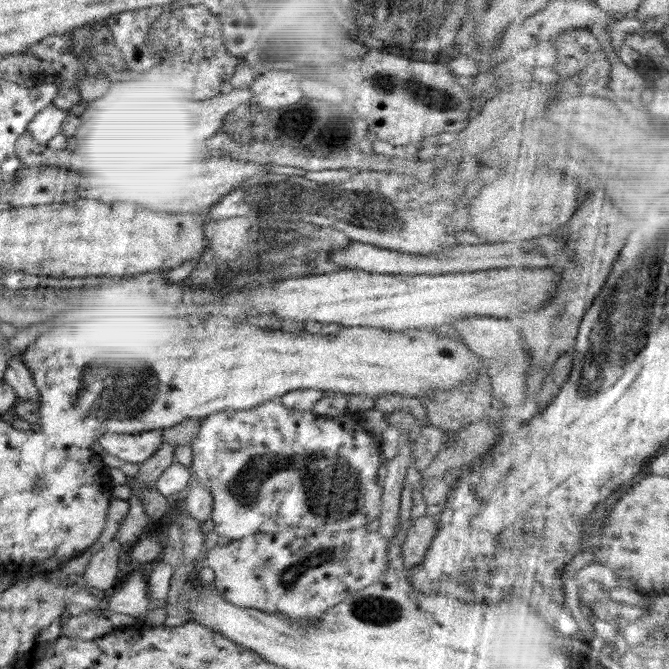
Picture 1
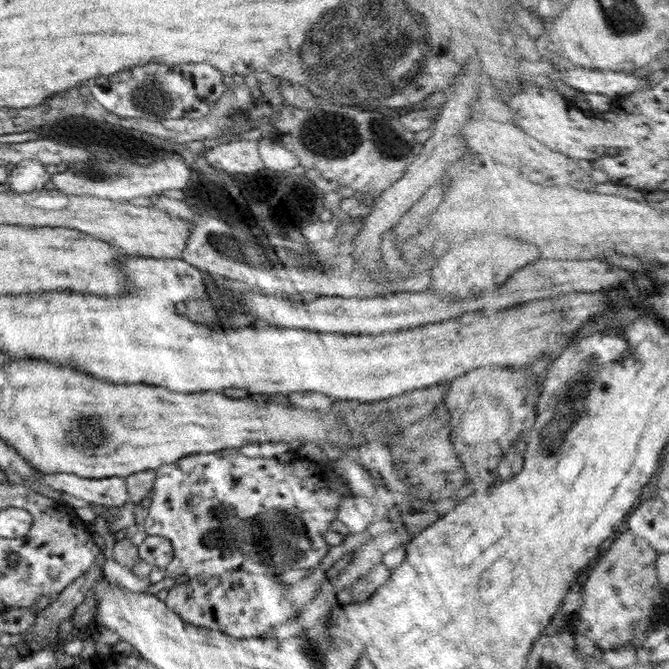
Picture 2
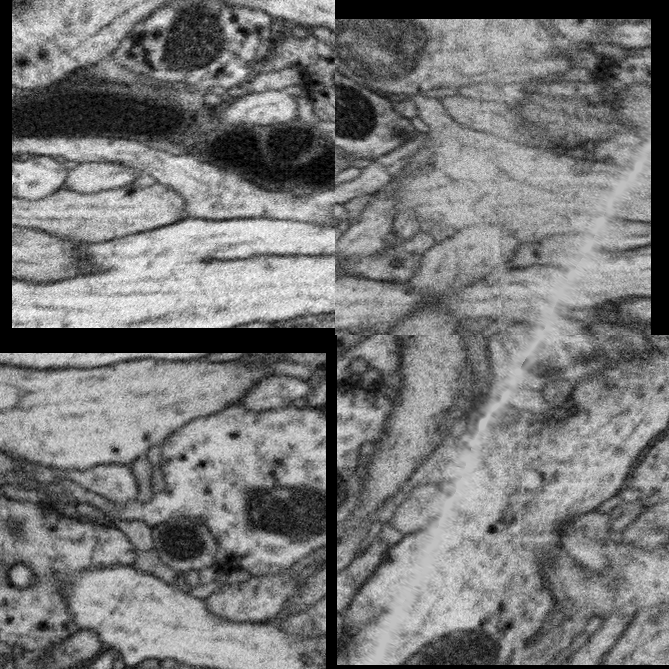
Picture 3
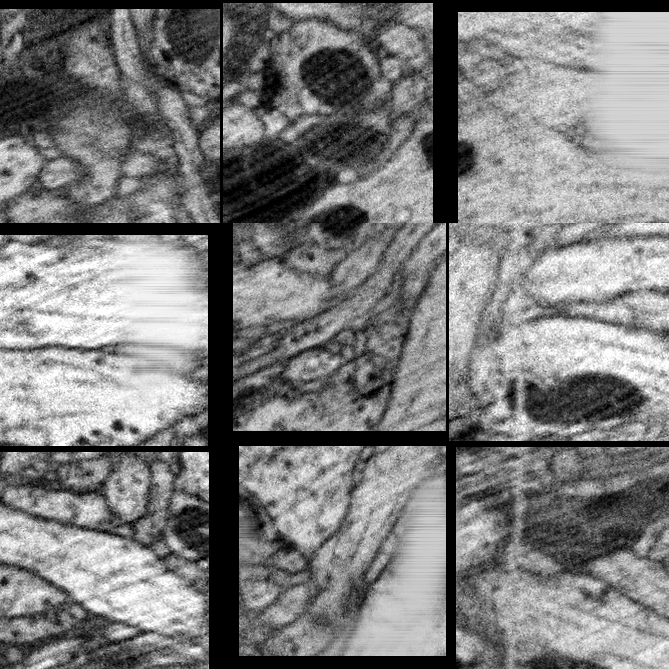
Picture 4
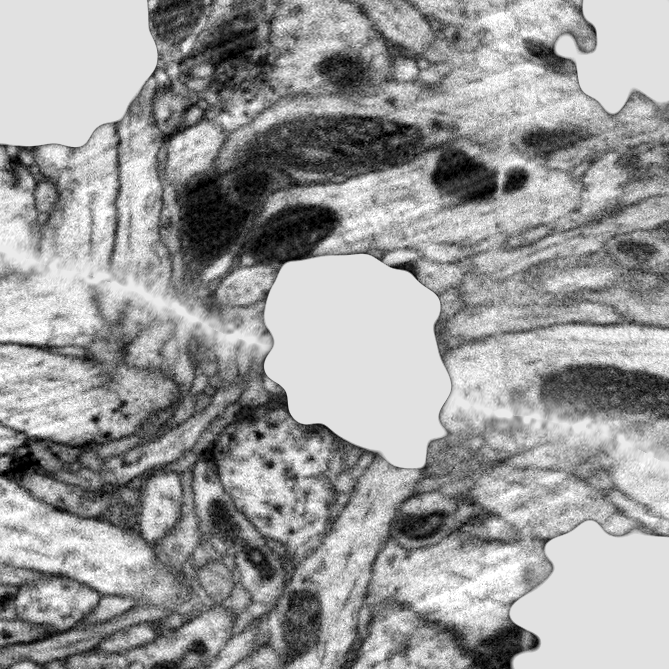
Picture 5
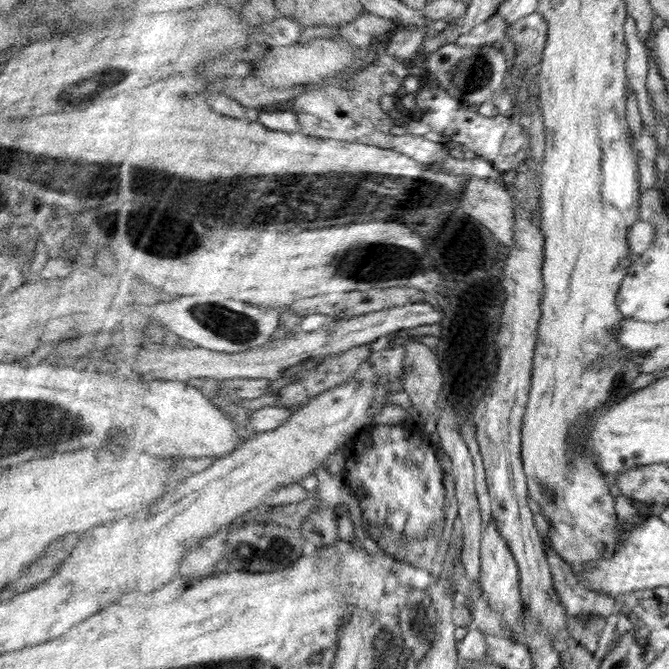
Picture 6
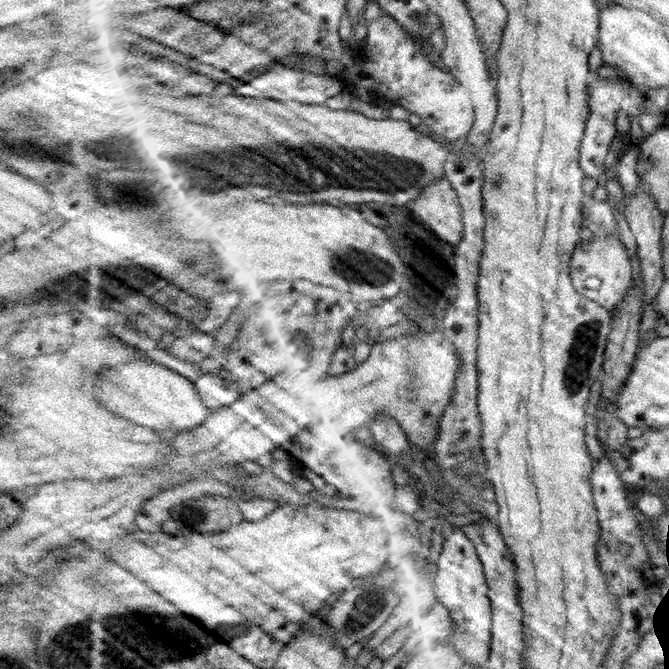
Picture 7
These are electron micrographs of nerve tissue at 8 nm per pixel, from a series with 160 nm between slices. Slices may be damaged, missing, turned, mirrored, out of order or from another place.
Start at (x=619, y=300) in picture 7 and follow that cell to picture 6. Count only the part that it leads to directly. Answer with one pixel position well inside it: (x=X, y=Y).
(x=655, y=286)

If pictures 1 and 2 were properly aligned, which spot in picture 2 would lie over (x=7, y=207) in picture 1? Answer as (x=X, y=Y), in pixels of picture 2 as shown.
(x=1, y=226)

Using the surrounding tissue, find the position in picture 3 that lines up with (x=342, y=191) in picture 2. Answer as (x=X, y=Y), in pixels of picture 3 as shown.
(x=354, y=160)

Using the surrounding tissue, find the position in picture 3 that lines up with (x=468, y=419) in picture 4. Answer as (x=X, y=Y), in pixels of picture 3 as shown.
(x=475, y=404)

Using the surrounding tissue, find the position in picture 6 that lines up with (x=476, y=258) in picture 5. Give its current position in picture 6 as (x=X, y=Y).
(x=140, y=297)

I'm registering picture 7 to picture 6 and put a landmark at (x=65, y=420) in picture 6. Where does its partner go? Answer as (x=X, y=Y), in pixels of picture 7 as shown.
(x=20, y=387)

